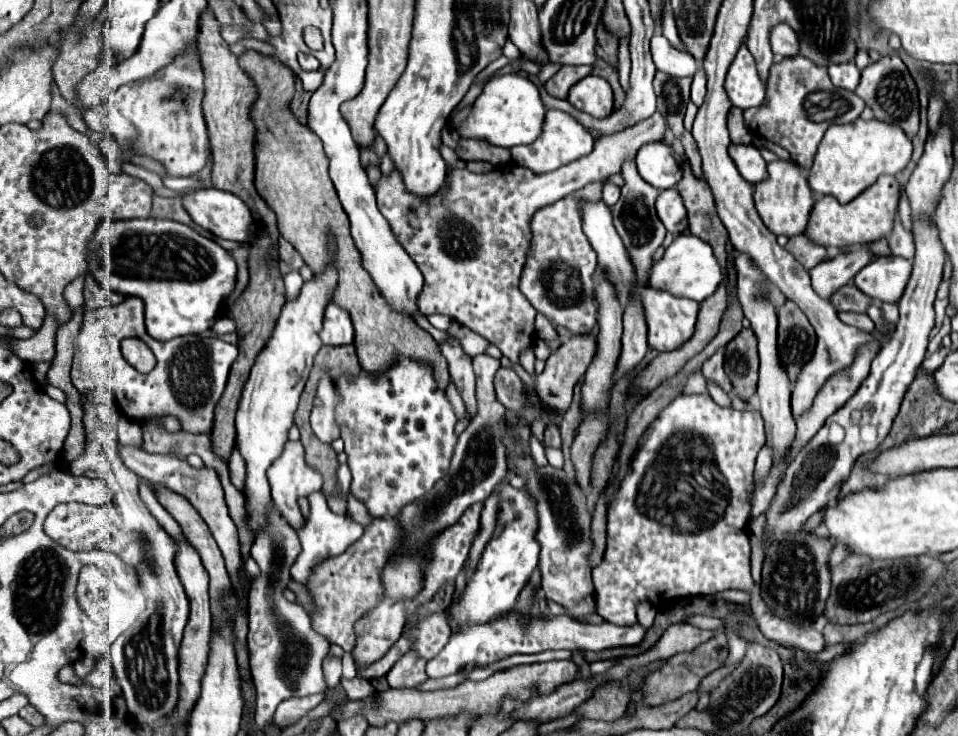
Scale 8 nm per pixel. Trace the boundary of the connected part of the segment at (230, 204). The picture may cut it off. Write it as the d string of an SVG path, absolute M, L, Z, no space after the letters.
M203 188L203 190L195 190L183 196L183 208L187 210L187 214L193 218L195 224L199 224L201 228L209 230L211 234L225 238L225 240L235 240L235 242L249 242L253 240L253 216L249 214L247 204L223 190L217 188Z

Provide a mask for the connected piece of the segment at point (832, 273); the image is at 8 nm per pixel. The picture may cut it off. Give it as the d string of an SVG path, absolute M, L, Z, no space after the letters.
M857 246L851 252L841 252L835 258L817 264L813 270L809 270L813 290L821 298L829 300L833 292L849 284L855 278L855 274L869 264L871 256L873 254L867 250L867 246Z

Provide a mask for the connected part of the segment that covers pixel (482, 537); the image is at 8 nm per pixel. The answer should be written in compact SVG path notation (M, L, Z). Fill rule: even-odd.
M493 492L487 500L485 500L485 508L481 512L481 530L479 536L475 538L471 552L469 552L469 568L467 568L467 578L473 572L473 566L477 564L477 560L481 558L481 552L485 550L485 544L489 542L489 538L493 536L495 530L495 518L497 518L497 494Z

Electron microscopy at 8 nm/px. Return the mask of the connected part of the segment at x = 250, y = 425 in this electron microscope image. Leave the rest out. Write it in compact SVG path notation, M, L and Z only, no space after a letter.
M329 264L321 274L315 274L303 284L295 300L283 304L283 310L275 322L273 334L267 340L263 352L257 356L251 376L243 388L243 396L237 410L237 446L247 462L245 500L247 500L247 522L251 532L265 526L265 506L271 502L267 468L277 456L281 456L287 442L287 430L293 426L293 414L297 410L299 396L307 382L313 358L323 346L319 330L323 314L337 288L337 270Z

